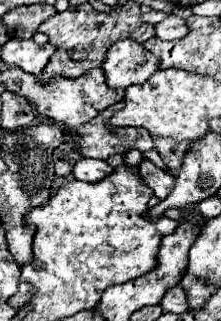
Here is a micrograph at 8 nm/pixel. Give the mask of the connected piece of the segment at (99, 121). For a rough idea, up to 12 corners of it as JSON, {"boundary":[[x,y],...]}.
{"boundary":[[125,100],[105,108],[75,132],[85,158],[105,160],[137,148],[165,170],[145,128],[113,128]]}

